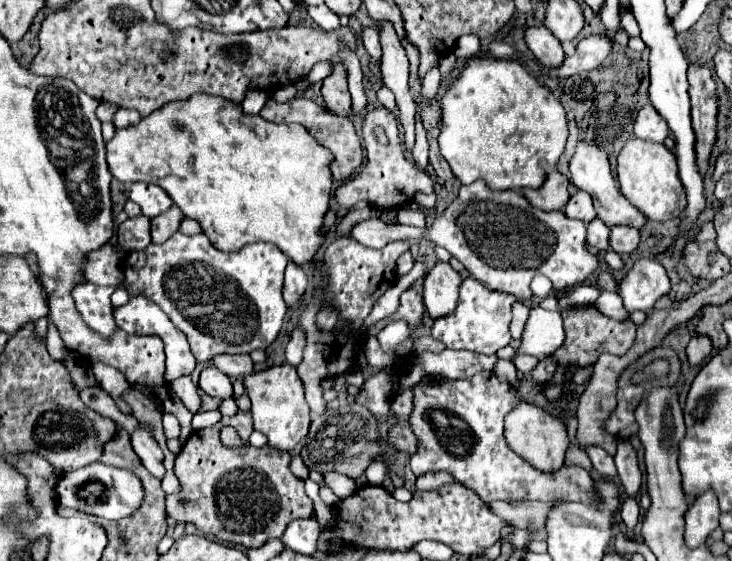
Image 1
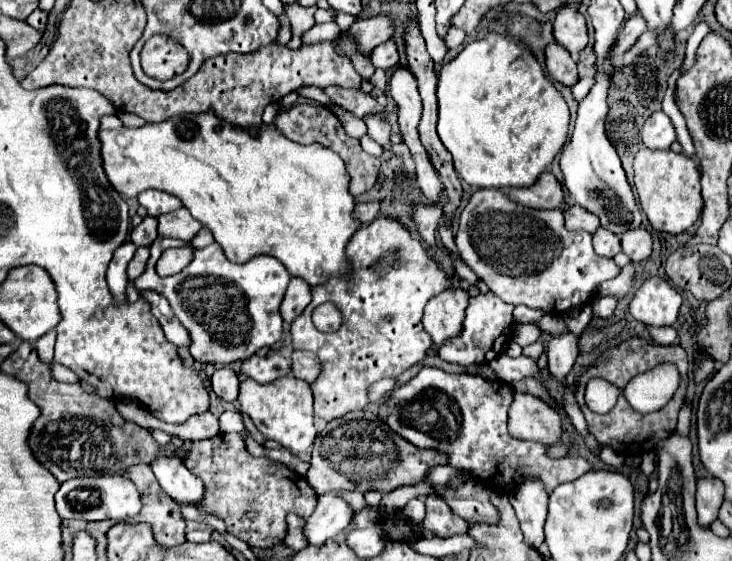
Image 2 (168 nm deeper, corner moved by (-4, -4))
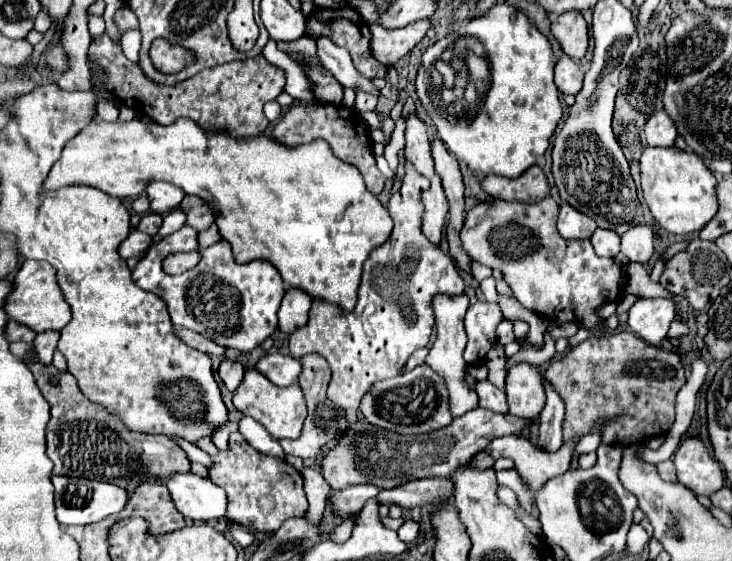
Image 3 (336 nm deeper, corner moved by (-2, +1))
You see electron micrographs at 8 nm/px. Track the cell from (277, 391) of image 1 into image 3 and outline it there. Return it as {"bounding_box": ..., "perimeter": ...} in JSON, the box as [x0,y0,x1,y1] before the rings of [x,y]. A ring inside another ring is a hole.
{"bounding_box":[232,369,306,439],"perimeter":[[[248,369],[244,373],[244,379],[242,379],[238,391],[234,391],[232,403],[242,415],[256,419],[274,439],[282,439],[282,437],[296,439],[302,433],[302,425],[306,419],[306,401],[304,401],[302,387],[298,387],[298,383],[288,385],[288,387],[278,387],[278,385],[270,383],[256,369]]]}

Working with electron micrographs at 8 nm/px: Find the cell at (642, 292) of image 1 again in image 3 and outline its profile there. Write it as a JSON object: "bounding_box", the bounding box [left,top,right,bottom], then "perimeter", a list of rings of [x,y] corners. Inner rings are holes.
{"bounding_box":[628,297,676,345],"perimeter":[[[654,297],[654,299],[636,299],[636,303],[628,311],[628,325],[634,333],[638,333],[646,343],[660,345],[666,337],[670,323],[676,319],[676,305],[672,299]]]}

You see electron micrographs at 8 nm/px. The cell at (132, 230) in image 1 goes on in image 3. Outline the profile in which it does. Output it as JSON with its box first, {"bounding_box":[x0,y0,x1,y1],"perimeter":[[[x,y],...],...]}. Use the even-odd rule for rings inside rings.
{"bounding_box":[136,213,162,235],"perimeter":[[[146,213],[146,215],[142,215],[142,219],[140,219],[136,229],[142,231],[142,233],[148,233],[148,235],[156,235],[160,225],[162,225],[162,215],[158,215],[158,213]]]}

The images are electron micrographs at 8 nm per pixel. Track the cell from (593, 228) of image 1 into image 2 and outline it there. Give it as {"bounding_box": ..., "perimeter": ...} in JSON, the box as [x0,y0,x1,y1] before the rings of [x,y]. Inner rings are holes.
{"bounding_box":[594,228,620,258],"perimeter":[[[604,228],[594,232],[594,250],[604,258],[614,258],[620,252],[620,238]]]}

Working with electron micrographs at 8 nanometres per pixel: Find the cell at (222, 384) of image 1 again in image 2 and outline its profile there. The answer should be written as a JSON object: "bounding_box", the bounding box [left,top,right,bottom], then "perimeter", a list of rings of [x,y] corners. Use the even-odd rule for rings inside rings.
{"bounding_box":[212,368,238,402],"perimeter":[[[220,368],[212,374],[212,390],[226,402],[234,402],[238,398],[238,376],[230,368]]]}

